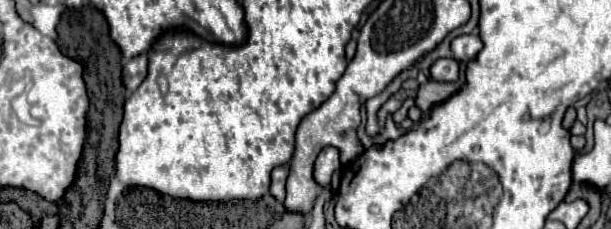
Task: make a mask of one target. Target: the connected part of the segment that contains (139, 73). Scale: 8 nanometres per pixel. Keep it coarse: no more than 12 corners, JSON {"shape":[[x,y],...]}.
{"shape":[[148,54],[128,60],[122,72],[134,92],[148,74]]}

